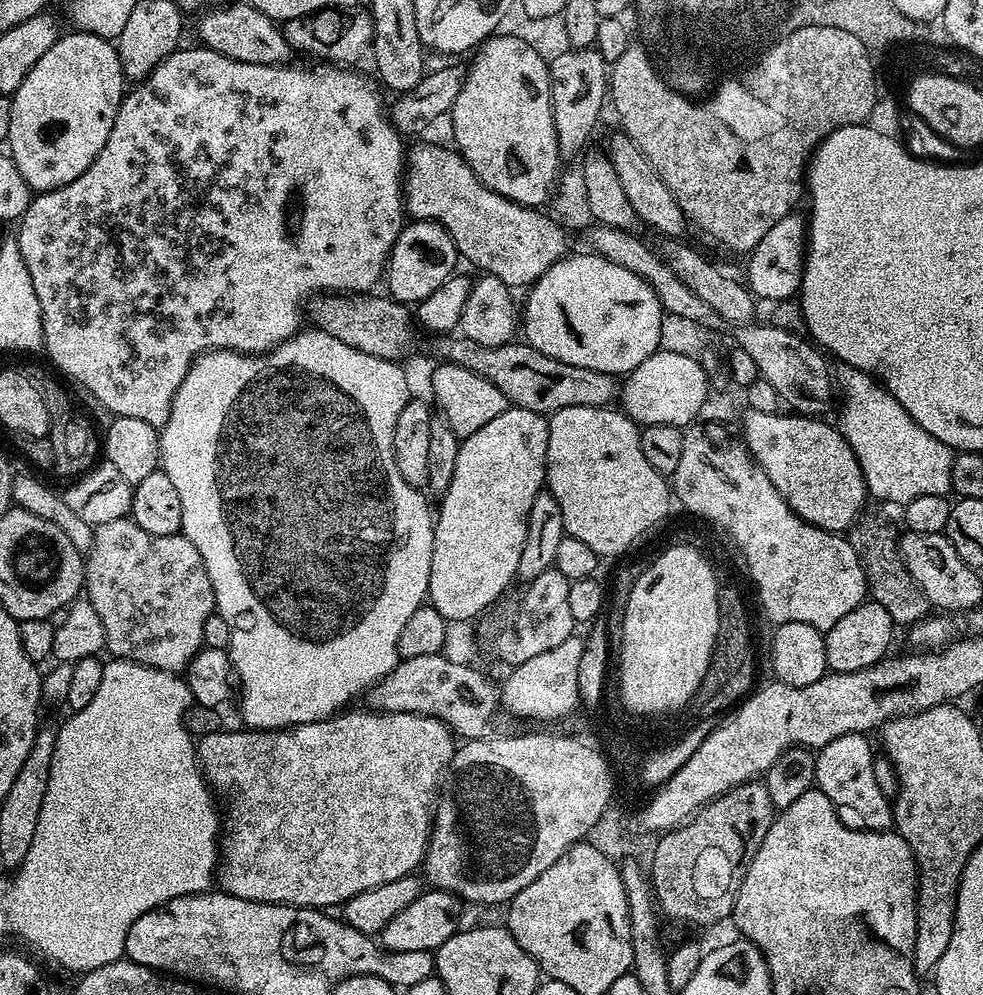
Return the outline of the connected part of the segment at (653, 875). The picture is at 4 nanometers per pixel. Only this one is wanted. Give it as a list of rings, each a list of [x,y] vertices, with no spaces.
[[[749,782],[740,784],[736,788],[732,788],[726,794],[722,794],[716,800],[711,800],[704,805],[691,820],[680,825],[679,828],[672,829],[671,832],[663,833],[659,837],[660,840],[656,844],[656,849],[652,852],[652,868],[650,864],[650,879],[652,882],[652,890],[655,899],[658,901],[658,908],[665,917],[668,916],[672,920],[681,920],[684,924],[716,924],[719,920],[728,920],[732,915],[734,906],[736,905],[736,895],[742,886],[742,878],[746,874],[746,870],[750,866],[750,862],[754,858],[754,854],[758,850],[758,846],[762,846],[762,838],[766,838],[766,830],[770,830],[774,819],[774,809],[770,802],[770,794],[766,792],[766,786],[763,782]]]

